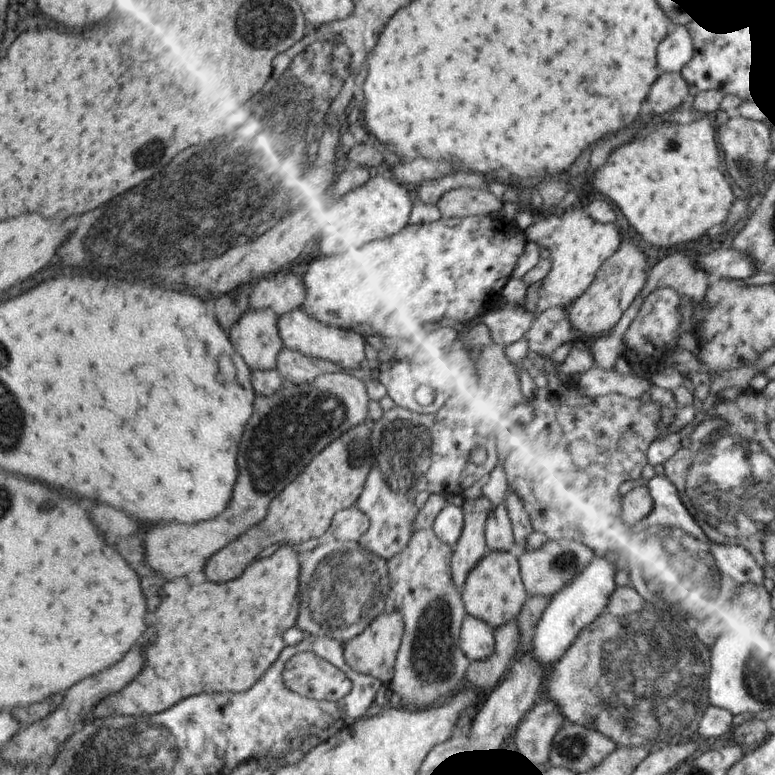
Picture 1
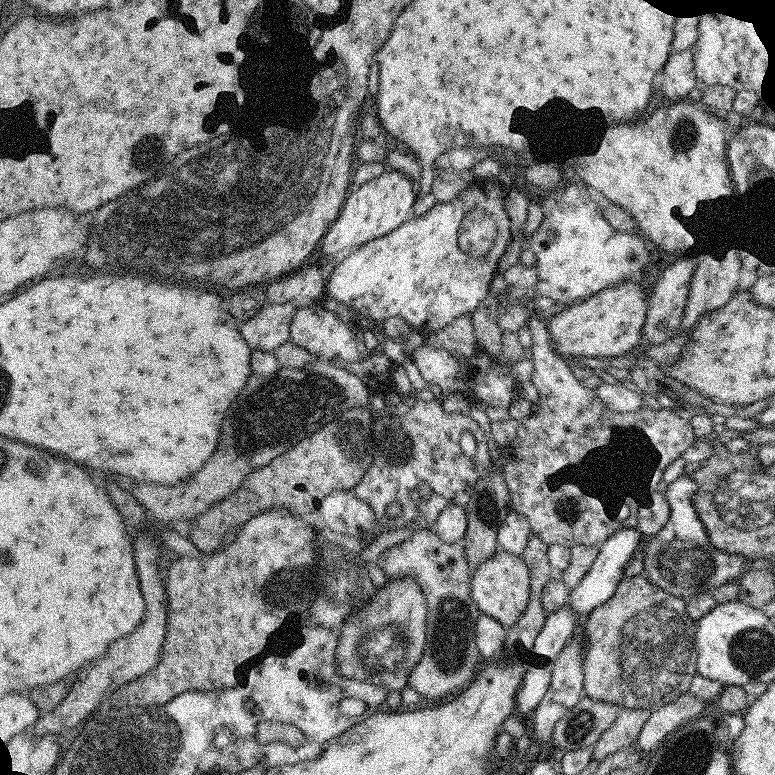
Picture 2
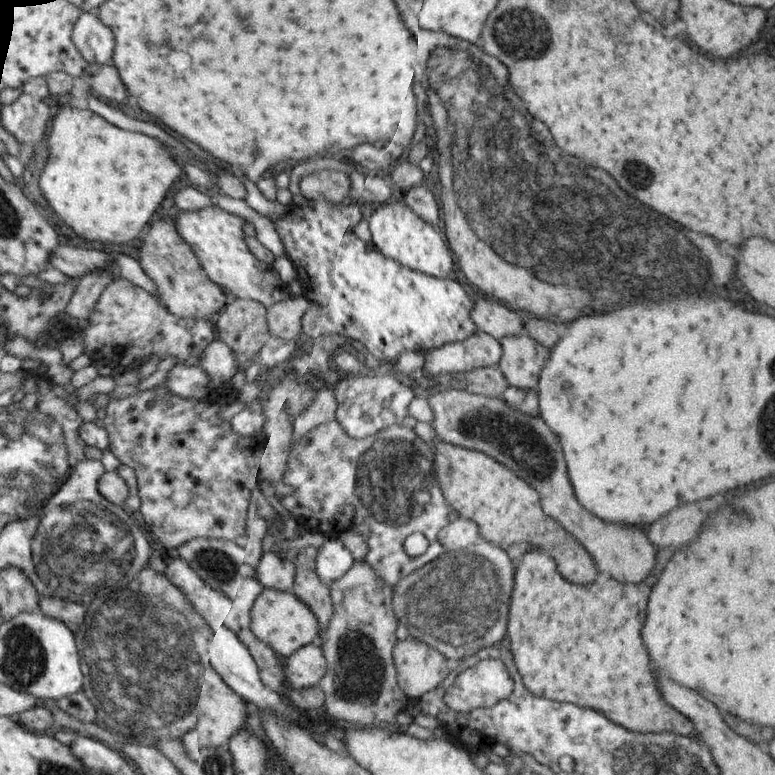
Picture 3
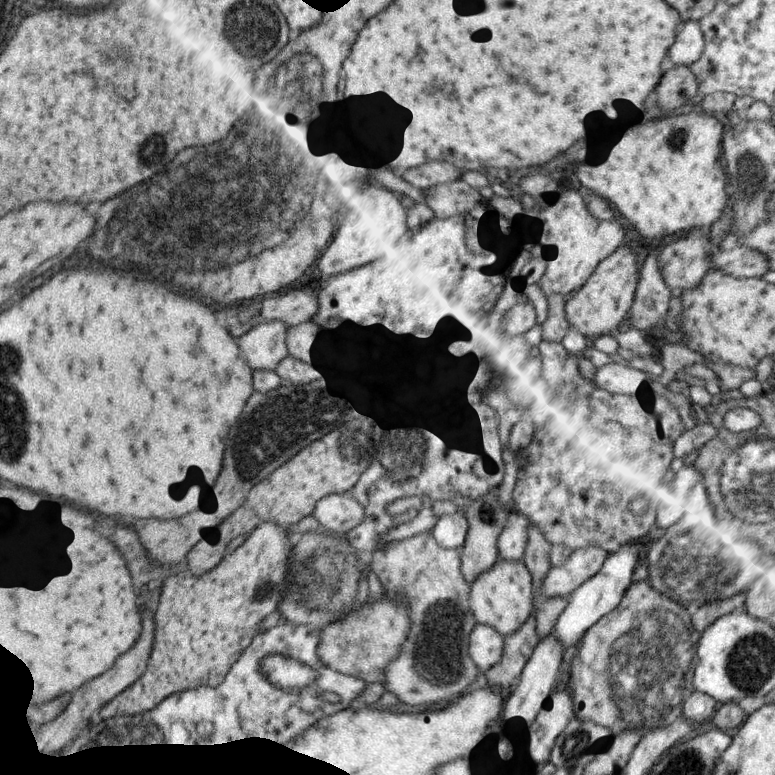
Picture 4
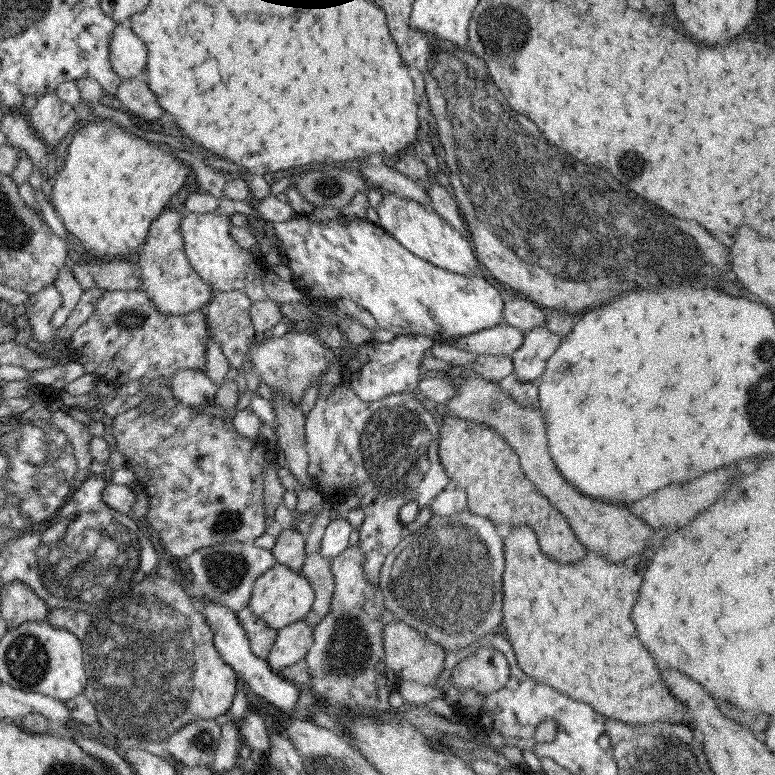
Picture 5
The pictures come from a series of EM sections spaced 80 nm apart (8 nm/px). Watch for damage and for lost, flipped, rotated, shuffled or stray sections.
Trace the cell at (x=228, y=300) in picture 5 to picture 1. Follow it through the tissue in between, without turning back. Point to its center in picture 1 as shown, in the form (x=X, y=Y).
(x=552, y=329)

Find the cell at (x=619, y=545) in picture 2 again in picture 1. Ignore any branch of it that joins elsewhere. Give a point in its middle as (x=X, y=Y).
(x=572, y=610)

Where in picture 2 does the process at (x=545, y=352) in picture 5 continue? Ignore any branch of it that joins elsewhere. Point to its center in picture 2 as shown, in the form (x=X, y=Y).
(x=270, y=330)

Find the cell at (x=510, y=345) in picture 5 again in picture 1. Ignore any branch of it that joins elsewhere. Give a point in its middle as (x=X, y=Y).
(x=301, y=332)

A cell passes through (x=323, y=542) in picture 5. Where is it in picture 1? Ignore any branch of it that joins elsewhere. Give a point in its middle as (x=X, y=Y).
(x=449, y=524)

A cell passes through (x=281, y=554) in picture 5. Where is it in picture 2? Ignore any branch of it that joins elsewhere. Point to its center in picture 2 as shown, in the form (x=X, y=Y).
(x=514, y=538)

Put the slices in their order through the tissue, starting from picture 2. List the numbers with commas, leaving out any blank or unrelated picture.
2, 4, 1, 3, 5

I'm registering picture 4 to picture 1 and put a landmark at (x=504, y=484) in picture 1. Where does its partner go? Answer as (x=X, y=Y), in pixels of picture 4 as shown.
(x=513, y=499)

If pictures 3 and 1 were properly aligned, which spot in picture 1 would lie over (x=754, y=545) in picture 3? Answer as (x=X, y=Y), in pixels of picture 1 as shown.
(x=29, y=543)

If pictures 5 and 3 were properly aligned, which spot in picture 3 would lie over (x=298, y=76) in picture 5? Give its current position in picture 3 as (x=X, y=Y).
(x=280, y=64)

